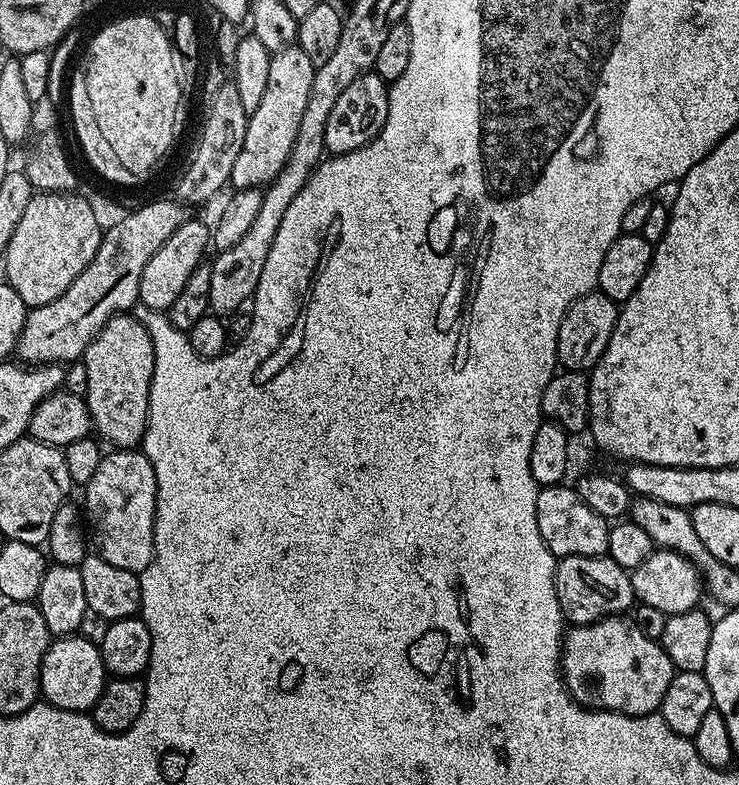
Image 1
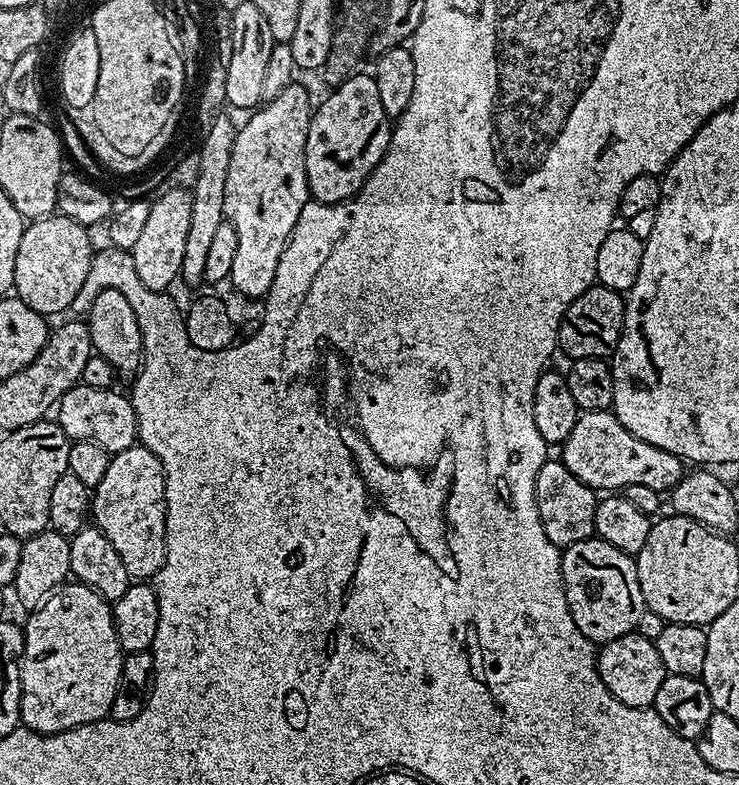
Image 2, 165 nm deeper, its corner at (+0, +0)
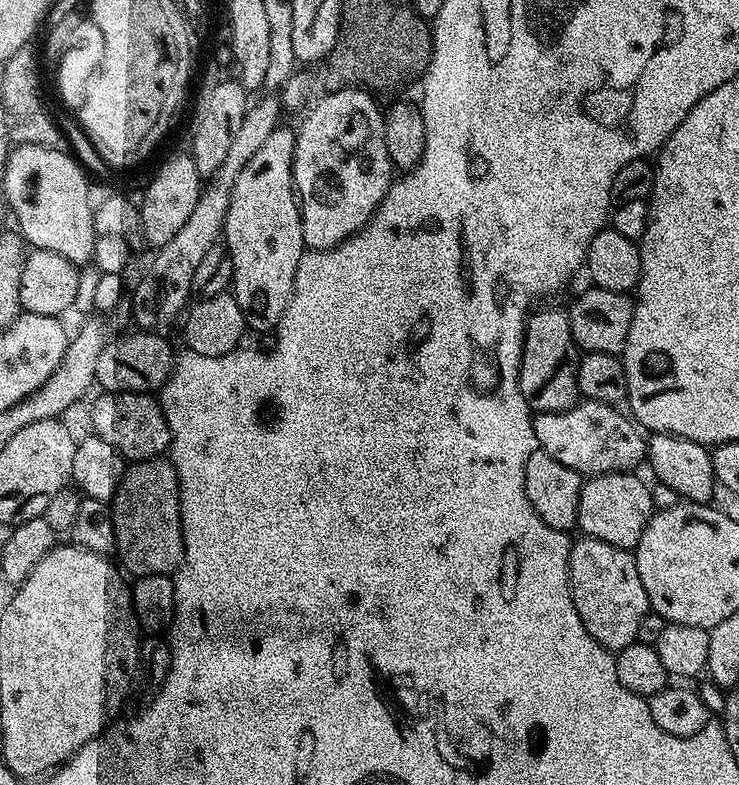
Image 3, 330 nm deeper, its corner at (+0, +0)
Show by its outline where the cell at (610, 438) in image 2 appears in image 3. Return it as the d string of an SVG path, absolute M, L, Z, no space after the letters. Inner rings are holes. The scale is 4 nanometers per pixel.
M584 400L569 412L539 413L532 421L539 451L550 454L550 458L562 462L562 466L570 466L570 470L579 472L584 478L636 470L646 460L646 436L620 410L610 404Z

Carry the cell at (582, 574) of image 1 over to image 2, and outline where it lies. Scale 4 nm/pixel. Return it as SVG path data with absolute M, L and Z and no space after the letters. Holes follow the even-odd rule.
M593 538L574 542L574 546L563 549L560 557L560 569L564 579L566 602L570 614L574 618L574 626L578 626L578 630L582 630L582 634L586 638L590 638L593 644L603 646L610 640L617 640L628 632L636 630L638 618L642 618L646 609L642 598L642 586L638 586L638 570L633 557L610 546L610 542Z

